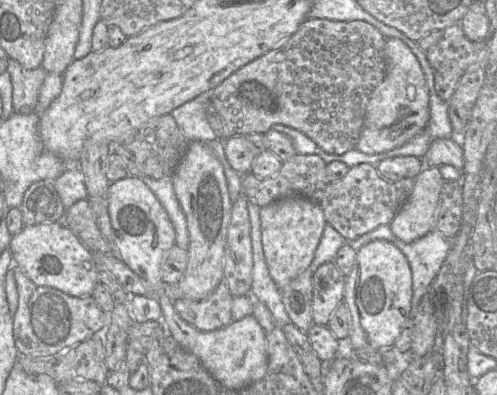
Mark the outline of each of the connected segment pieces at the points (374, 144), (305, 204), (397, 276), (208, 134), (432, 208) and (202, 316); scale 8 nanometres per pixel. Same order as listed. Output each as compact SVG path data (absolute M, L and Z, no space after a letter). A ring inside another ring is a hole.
M388 38L386 49L388 71L368 100L363 129L356 144L356 149L366 154L383 153L404 145L424 130L430 117L429 90L418 59L410 48L397 38ZM408 85L416 88L413 100L408 98Z
M287 196L260 208L261 239L270 276L281 291L310 266L326 225L319 202L302 196Z
M373 240L362 246L355 264L346 276L344 299L351 316L345 348L390 348L399 337L403 323L409 318L412 299L412 273L409 262L393 243Z
M202 93L170 113L189 143L209 142L217 138L206 115L209 104L210 93Z
M424 167L417 175L409 198L389 224L399 240L411 243L436 229L443 183L439 167Z
M223 279L216 289L200 300L178 299L174 308L179 316L200 331L214 331L232 322L233 296L228 283Z

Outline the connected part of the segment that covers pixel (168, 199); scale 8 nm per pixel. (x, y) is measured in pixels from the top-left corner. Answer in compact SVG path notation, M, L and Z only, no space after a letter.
M142 176L142 180L166 210L175 230L176 245L183 250L188 250L189 232L186 216L175 195L172 177L153 179L149 176Z

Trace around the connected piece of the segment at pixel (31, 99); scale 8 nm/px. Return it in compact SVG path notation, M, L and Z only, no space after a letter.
M12 58L8 60L6 71L11 77L14 113L32 113L38 103L39 93L48 72L42 66L26 69Z

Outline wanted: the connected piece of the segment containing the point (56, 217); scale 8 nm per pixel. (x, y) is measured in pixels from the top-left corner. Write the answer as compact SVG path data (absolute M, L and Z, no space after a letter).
M51 180L33 183L24 194L20 210L24 226L62 221L66 212Z

